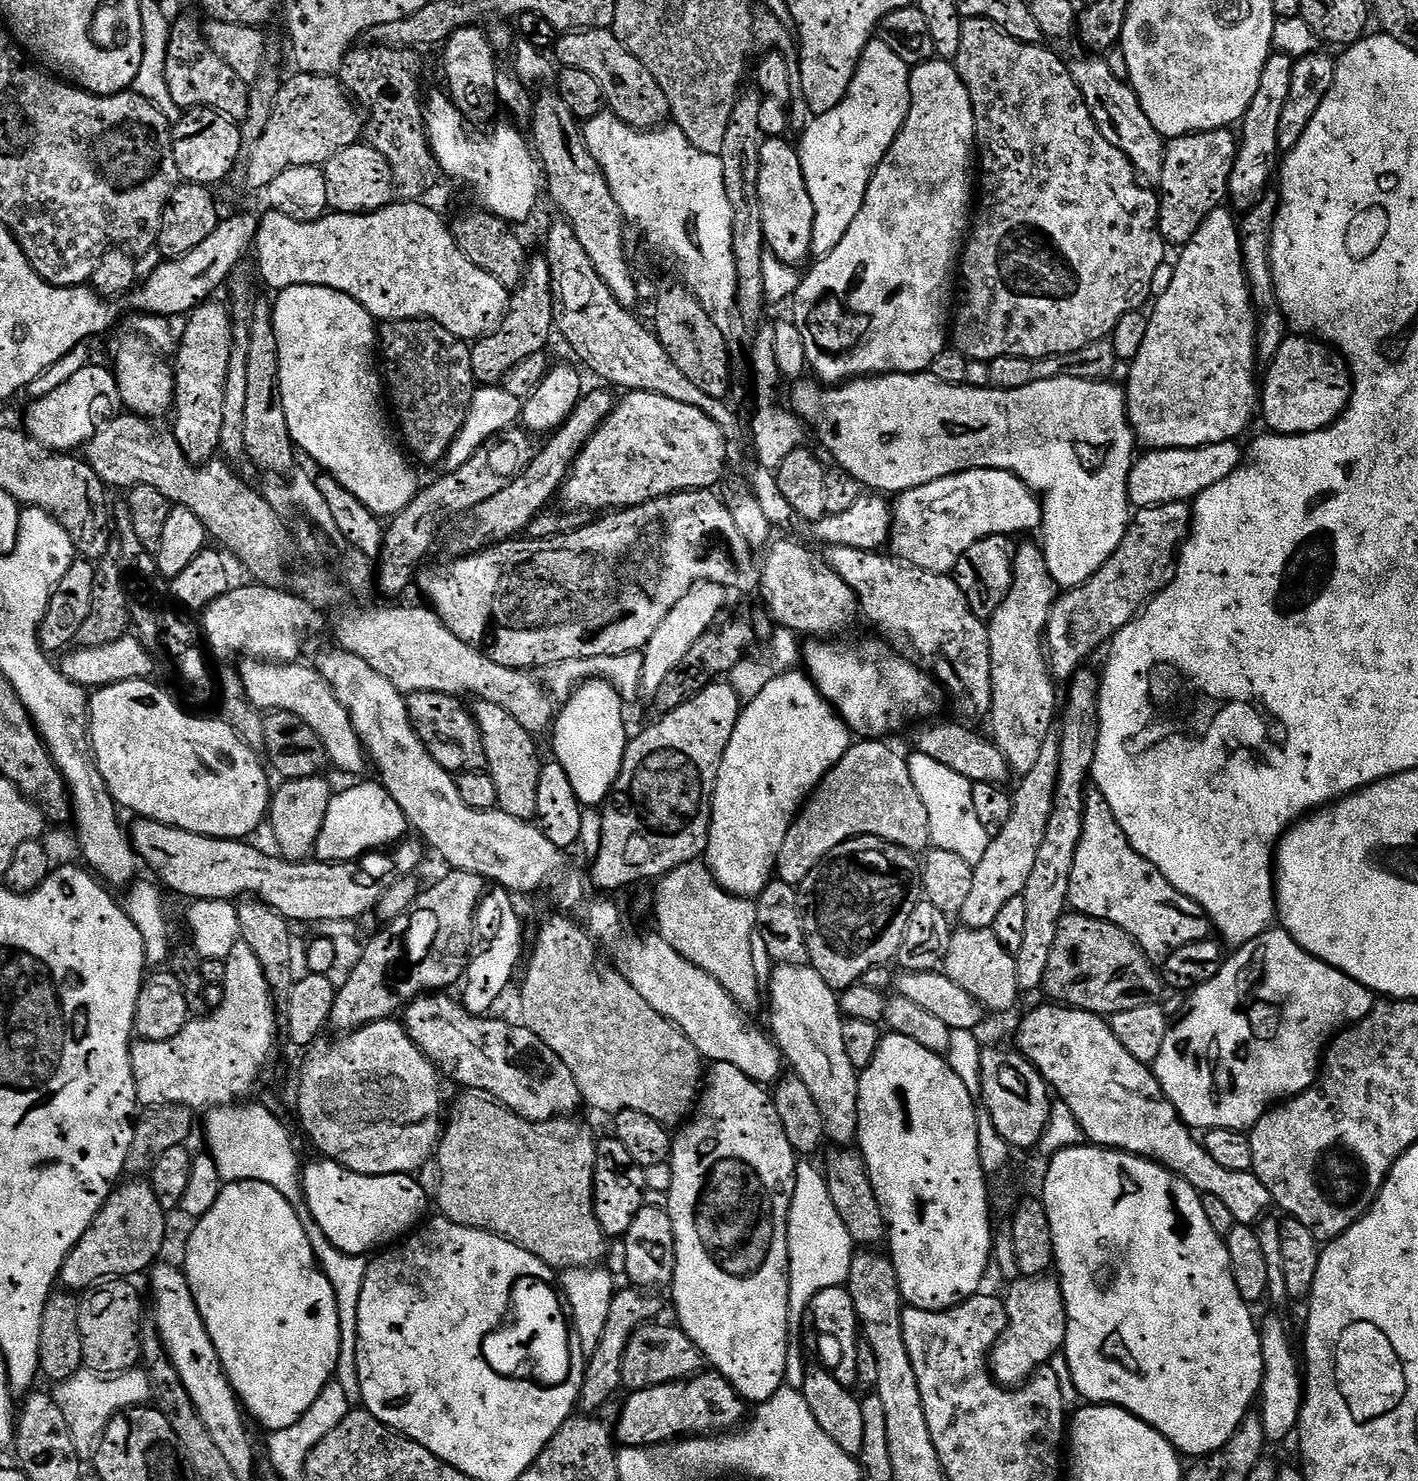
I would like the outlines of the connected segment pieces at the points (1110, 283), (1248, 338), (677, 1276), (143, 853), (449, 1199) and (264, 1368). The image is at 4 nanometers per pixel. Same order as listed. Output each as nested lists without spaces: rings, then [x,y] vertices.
[[[965,19],[962,26],[962,42],[954,67],[966,90],[974,110],[976,123],[976,147],[978,153],[978,207],[970,224],[970,231],[962,249],[962,259],[958,264],[958,276],[964,279],[964,301],[959,301],[954,312],[954,323],[950,328],[951,343],[969,360],[991,362],[1003,356],[1018,358],[1046,358],[1065,356],[1090,346],[1090,342],[1107,340],[1112,335],[1118,318],[1131,312],[1141,311],[1153,299],[1152,283],[1158,266],[1166,263],[1166,245],[1160,233],[1160,197],[1138,179],[1138,173],[1126,154],[1118,146],[1110,146],[1098,130],[1082,94],[1072,77],[1072,69],[1063,64],[1043,43],[1023,44],[1001,32],[988,20]]]
[[[1227,207],[1215,208],[1198,226],[1198,234],[1190,238],[1188,244],[1179,249],[1180,257],[1174,260],[1174,278],[1167,288],[1166,294],[1155,297],[1151,305],[1152,312],[1148,316],[1146,326],[1146,338],[1142,342],[1142,350],[1130,361],[1132,368],[1128,372],[1128,384],[1126,383],[1126,395],[1128,398],[1128,420],[1132,423],[1132,432],[1137,441],[1145,449],[1153,448],[1200,448],[1203,444],[1223,444],[1226,440],[1236,440],[1248,428],[1252,415],[1258,412],[1258,368],[1256,358],[1256,318],[1257,314],[1252,309],[1252,299],[1248,289],[1248,279],[1242,266],[1242,246],[1240,245],[1240,226],[1237,217]]]
[[[715,1062],[707,1069],[702,1080],[702,1091],[698,1103],[691,1113],[690,1119],[675,1133],[672,1141],[670,1169],[672,1168],[672,1185],[668,1188],[666,1207],[674,1226],[674,1242],[676,1243],[676,1269],[672,1275],[670,1291],[672,1304],[676,1307],[675,1323],[698,1346],[701,1357],[710,1363],[711,1371],[719,1372],[740,1397],[749,1405],[764,1404],[778,1391],[785,1387],[784,1375],[788,1372],[788,1215],[794,1198],[794,1182],[798,1157],[786,1138],[786,1130],[782,1130],[782,1118],[778,1118],[778,1110],[774,1106],[769,1089],[763,1084],[754,1082],[738,1066],[730,1066],[730,1062]]]
[[[133,819],[130,835],[132,844],[136,848],[136,855],[152,872],[156,872],[155,879],[165,889],[177,892],[180,896],[189,896],[189,901],[198,900],[227,900],[235,901],[237,898],[255,898],[263,900],[278,914],[282,914],[289,922],[300,924],[344,924],[348,920],[356,920],[368,911],[379,905],[380,899],[390,891],[398,882],[409,879],[412,871],[424,860],[426,845],[419,838],[405,838],[387,851],[377,850],[367,852],[356,860],[338,860],[335,862],[297,862],[286,860],[273,854],[268,857],[260,848],[238,840],[223,840],[213,836],[194,834],[190,830],[175,828],[157,820]]]
[[[464,1090],[461,1093],[461,1096],[456,1100],[456,1105],[452,1108],[452,1113],[449,1116],[447,1113],[446,1127],[443,1129],[440,1143],[434,1153],[434,1164],[436,1160],[437,1166],[440,1167],[440,1185],[436,1188],[436,1196],[434,1192],[435,1203],[436,1200],[440,1203],[439,1215],[458,1226],[477,1228],[483,1232],[506,1238],[510,1242],[522,1246],[522,1250],[534,1254],[534,1258],[538,1258],[553,1270],[591,1268],[599,1265],[603,1261],[600,1259],[604,1256],[606,1237],[602,1226],[598,1226],[598,1218],[594,1214],[594,1166],[596,1165],[597,1137],[592,1137],[592,1132],[586,1125],[572,1120],[576,1118],[542,1120],[540,1123],[535,1124],[529,1120],[523,1120],[521,1116],[514,1114],[503,1104],[481,1094],[479,1091]]]
[[[238,1180],[225,1183],[218,1194],[218,1202],[210,1206],[206,1215],[195,1221],[196,1229],[188,1236],[188,1249],[184,1252],[184,1277],[188,1279],[190,1290],[194,1294],[194,1302],[198,1306],[198,1314],[202,1314],[202,1322],[214,1342],[214,1350],[218,1350],[218,1356],[224,1367],[224,1373],[232,1383],[236,1396],[240,1399],[242,1408],[249,1417],[252,1416],[268,1432],[286,1430],[286,1426],[294,1426],[314,1406],[314,1398],[322,1394],[322,1390],[333,1379],[338,1354],[340,1353],[340,1327],[338,1326],[338,1306],[334,1298],[334,1290],[330,1282],[320,1271],[316,1263],[316,1255],[310,1246],[310,1238],[304,1229],[304,1220],[296,1212],[294,1206],[274,1186],[266,1182],[254,1182],[253,1180]]]

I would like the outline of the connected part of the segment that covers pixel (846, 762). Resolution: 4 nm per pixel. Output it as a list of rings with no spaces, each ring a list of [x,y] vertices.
[[[864,738],[853,743],[848,753],[824,775],[816,791],[797,812],[790,830],[786,830],[782,850],[778,850],[775,875],[782,882],[799,886],[806,874],[810,874],[814,866],[818,866],[821,860],[828,857],[834,846],[842,846],[842,842],[852,840],[856,836],[882,838],[913,854],[923,853],[930,844],[930,818],[926,818],[926,806],[914,786],[914,778],[910,778],[908,761],[880,738]]]

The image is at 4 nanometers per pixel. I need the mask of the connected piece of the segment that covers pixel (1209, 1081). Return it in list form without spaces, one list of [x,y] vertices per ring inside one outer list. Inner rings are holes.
[[[1269,930],[1262,933],[1258,938],[1239,945],[1236,952],[1225,959],[1222,970],[1210,982],[1206,982],[1201,988],[1195,989],[1187,997],[1188,1009],[1180,1016],[1180,1021],[1173,1023],[1166,1034],[1166,1042],[1162,1042],[1162,1054],[1158,1054],[1154,1065],[1154,1071],[1158,1082],[1162,1086],[1164,1096],[1168,1099],[1177,1112],[1186,1114],[1187,1119],[1209,1120],[1207,1123],[1212,1126],[1251,1126],[1257,1124],[1264,1117],[1265,1112],[1277,1102],[1285,1098],[1298,1096],[1306,1089],[1316,1083],[1317,1075],[1322,1067],[1322,1053],[1327,1049],[1330,1041],[1341,1030],[1357,1024],[1366,1014],[1370,1014],[1374,1003],[1374,994],[1362,982],[1350,978],[1345,972],[1339,972],[1334,966],[1314,958],[1290,933],[1283,930]]]

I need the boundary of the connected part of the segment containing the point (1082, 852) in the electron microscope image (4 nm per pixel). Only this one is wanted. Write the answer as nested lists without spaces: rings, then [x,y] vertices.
[[[1089,790],[1084,794],[1084,813],[1082,814],[1082,838],[1078,842],[1078,850],[1074,854],[1074,870],[1070,870],[1070,894],[1068,903],[1071,911],[1080,912],[1090,918],[1098,918],[1126,930],[1130,938],[1154,962],[1163,962],[1174,950],[1182,950],[1182,946],[1190,946],[1190,942],[1207,940],[1213,935],[1212,921],[1205,916],[1202,906],[1190,898],[1183,896],[1142,854],[1130,846],[1122,826],[1118,826],[1118,818],[1114,818],[1114,810],[1110,810],[1110,802],[1102,798],[1102,794]]]

